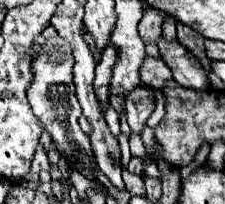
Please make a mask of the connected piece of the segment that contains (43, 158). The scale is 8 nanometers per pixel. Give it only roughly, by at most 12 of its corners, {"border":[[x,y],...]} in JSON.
{"border":[[43,147],[37,149],[31,171],[49,171],[47,153]]}

